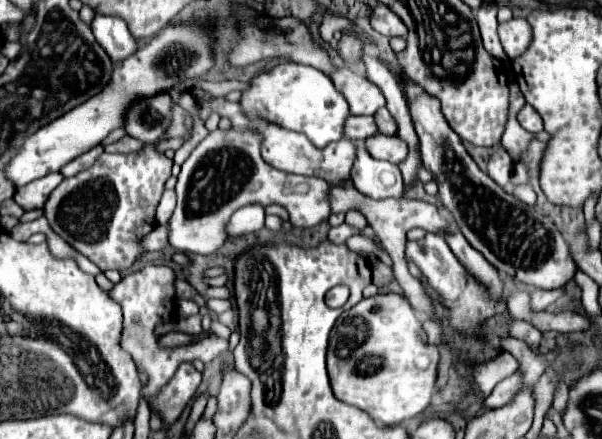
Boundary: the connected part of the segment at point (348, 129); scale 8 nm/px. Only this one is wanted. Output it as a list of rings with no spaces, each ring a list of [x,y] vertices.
[[[349,116],[345,122],[345,136],[351,140],[367,140],[371,136],[377,136],[379,128],[373,120],[373,116]]]

